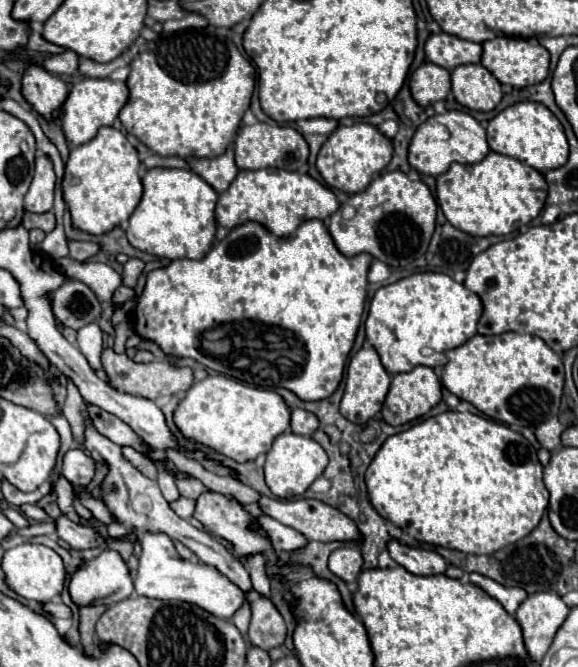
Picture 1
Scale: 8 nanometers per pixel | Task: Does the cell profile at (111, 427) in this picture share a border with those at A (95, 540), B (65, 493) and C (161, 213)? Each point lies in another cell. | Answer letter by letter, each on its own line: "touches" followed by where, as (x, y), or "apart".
A: apart
B: apart
C: apart

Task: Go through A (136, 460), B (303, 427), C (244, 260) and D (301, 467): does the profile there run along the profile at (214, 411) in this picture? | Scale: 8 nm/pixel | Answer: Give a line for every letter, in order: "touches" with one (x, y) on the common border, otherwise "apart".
A: apart
B: touches (290, 419)
C: touches (242, 381)
D: touches (274, 439)

